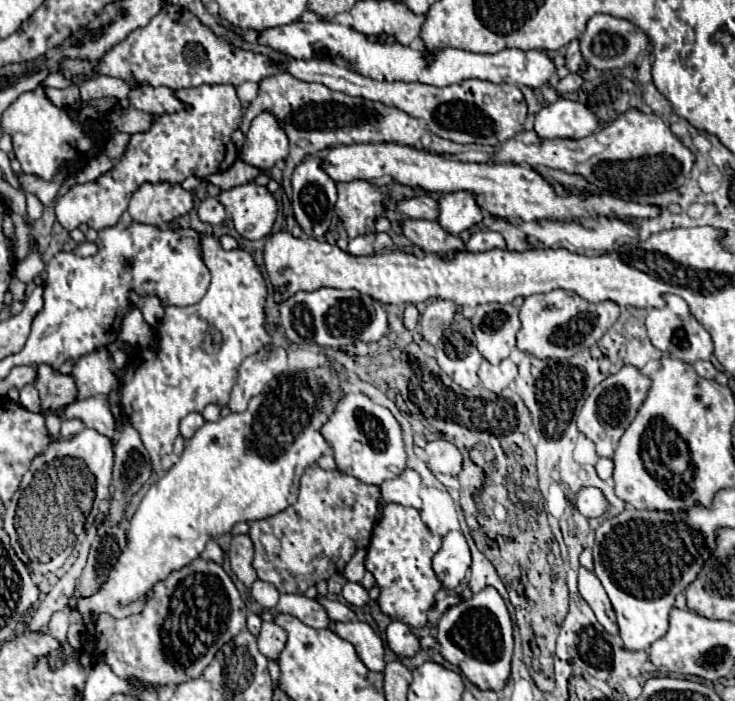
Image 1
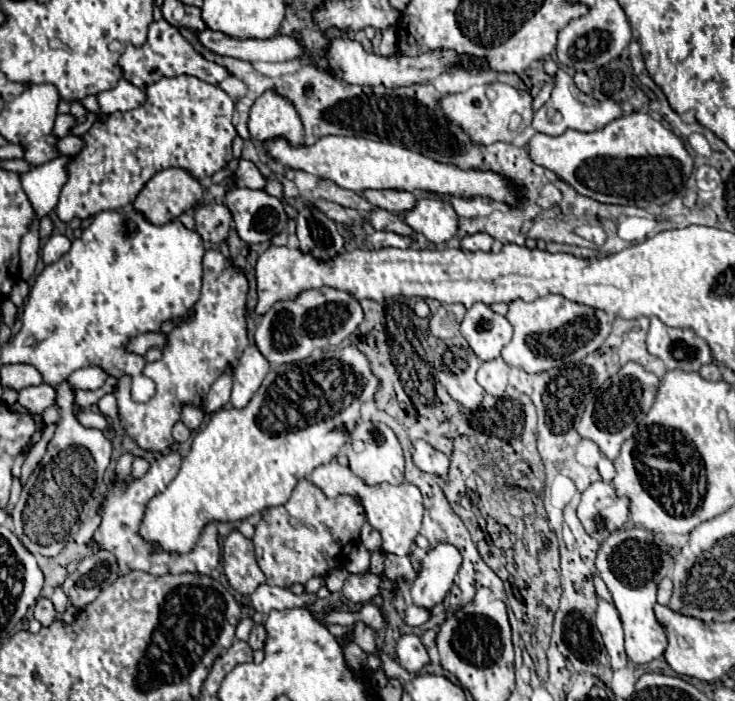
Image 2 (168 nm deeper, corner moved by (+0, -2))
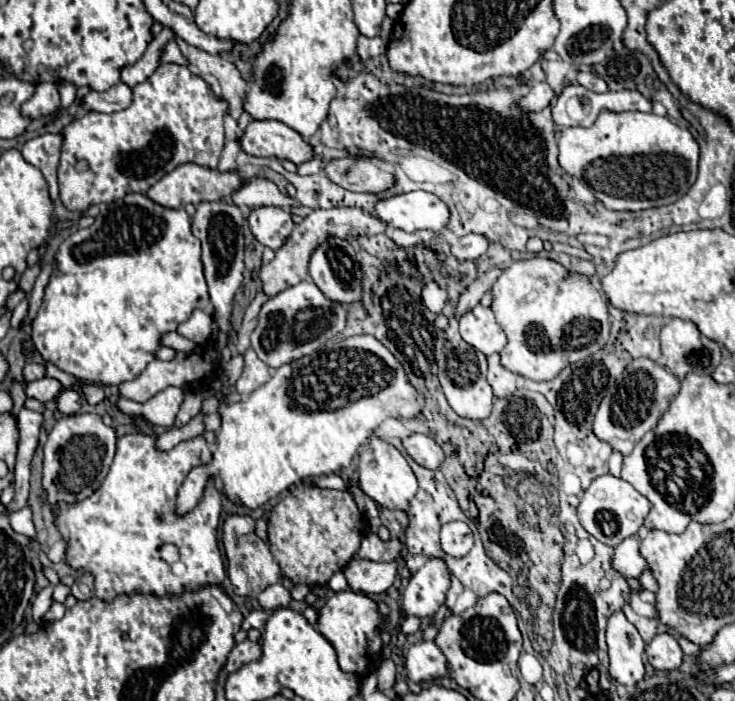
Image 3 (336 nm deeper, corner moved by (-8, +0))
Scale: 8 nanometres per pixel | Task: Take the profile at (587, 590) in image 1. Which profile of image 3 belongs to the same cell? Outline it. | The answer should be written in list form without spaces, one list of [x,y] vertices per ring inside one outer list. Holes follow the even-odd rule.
[[[614,613],[606,629],[610,675],[622,685],[636,685],[644,677],[644,641],[636,627],[624,617]]]

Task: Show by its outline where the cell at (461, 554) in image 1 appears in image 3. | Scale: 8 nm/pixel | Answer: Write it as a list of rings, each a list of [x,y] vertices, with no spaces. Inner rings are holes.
[[[428,559],[424,567],[420,567],[408,581],[402,593],[402,613],[414,617],[430,617],[434,615],[446,599],[446,591],[450,587],[450,573],[444,561]]]

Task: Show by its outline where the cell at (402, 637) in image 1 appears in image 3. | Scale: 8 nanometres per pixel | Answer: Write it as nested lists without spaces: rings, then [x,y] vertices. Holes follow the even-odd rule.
[[[420,641],[410,647],[406,655],[408,679],[414,683],[428,683],[448,675],[444,653],[432,641]]]

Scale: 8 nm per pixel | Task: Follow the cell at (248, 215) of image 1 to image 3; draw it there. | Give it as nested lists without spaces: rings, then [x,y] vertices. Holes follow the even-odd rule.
[[[280,207],[252,209],[248,223],[256,241],[262,243],[264,247],[270,247],[272,251],[280,249],[294,229],[294,221],[290,213],[286,213]]]

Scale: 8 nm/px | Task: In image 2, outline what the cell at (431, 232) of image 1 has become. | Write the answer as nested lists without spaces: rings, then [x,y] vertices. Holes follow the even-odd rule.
[[[376,209],[370,213],[368,217],[368,223],[374,227],[374,229],[382,229],[382,231],[392,231],[392,233],[398,233],[398,235],[404,235],[404,237],[416,237],[416,231],[406,225],[402,221],[400,215],[396,213],[390,213],[390,211],[382,211],[382,209]]]

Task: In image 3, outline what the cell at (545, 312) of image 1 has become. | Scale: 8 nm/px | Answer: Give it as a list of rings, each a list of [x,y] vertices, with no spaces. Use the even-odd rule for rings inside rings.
[[[532,257],[524,261],[514,261],[508,269],[504,269],[504,273],[496,279],[492,287],[490,309],[494,311],[498,325],[508,337],[506,347],[500,351],[502,367],[532,381],[554,379],[564,367],[594,355],[598,349],[604,347],[610,333],[606,299],[600,295],[596,283],[590,281],[586,275],[568,271],[564,265],[552,259]]]

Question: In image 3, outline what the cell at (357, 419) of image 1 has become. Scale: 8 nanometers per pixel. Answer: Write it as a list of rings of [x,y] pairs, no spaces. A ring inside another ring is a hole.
[[[378,441],[380,447],[376,447],[370,455],[360,455],[360,471],[358,471],[358,483],[360,489],[378,505],[386,507],[386,509],[400,509],[400,511],[408,511],[408,503],[410,499],[416,495],[418,491],[418,483],[416,477],[410,469],[410,465],[406,463],[406,459],[400,455],[400,451],[396,447],[392,447],[390,443],[382,443]]]

